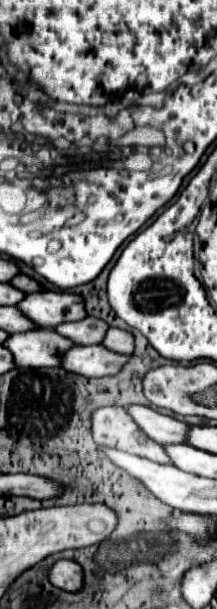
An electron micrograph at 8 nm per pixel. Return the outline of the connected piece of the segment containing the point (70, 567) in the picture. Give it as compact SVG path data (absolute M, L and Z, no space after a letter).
M57 560L49 568L49 580L53 586L59 586L61 590L79 590L83 584L83 570L75 560Z

